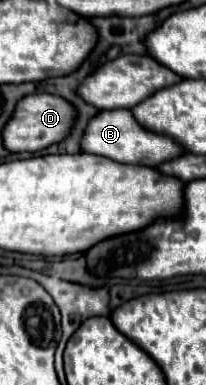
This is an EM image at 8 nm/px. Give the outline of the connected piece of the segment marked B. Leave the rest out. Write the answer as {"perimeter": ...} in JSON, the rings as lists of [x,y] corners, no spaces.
{"perimeter":[[[106,110],[92,118],[82,138],[82,150],[112,158],[122,164],[140,164],[154,168],[160,166],[160,162],[168,162],[168,158],[176,158],[176,154],[180,154],[180,150],[176,150],[176,146],[172,146],[168,138],[160,138],[158,134],[148,134],[146,130],[140,130],[130,110]]]}

